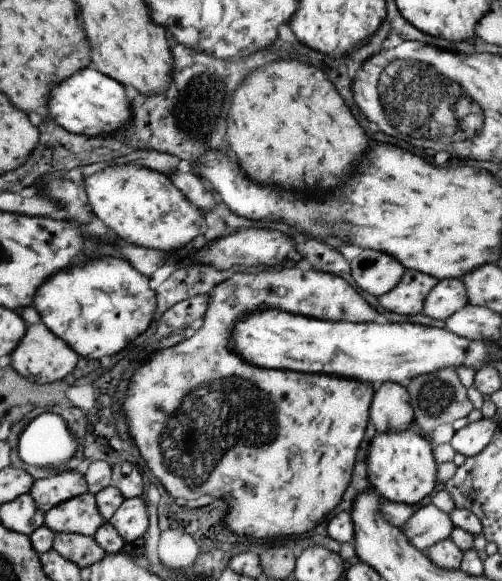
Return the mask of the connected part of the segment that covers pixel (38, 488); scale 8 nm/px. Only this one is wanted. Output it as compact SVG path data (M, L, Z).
M77 472L54 474L50 478L34 480L28 494L44 513L54 505L86 493L86 481Z

